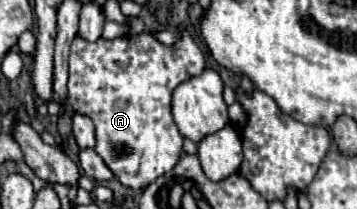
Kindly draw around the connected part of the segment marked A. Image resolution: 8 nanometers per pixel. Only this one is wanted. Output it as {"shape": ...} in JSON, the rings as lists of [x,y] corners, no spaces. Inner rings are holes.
{"shape":[[[182,29],[178,35],[178,43],[174,47],[162,45],[150,33],[138,33],[130,37],[118,39],[98,39],[94,43],[82,39],[80,35],[74,37],[70,43],[70,57],[68,57],[68,101],[72,109],[80,115],[92,119],[96,127],[96,153],[104,159],[104,163],[116,173],[116,179],[132,189],[142,189],[156,181],[160,175],[168,173],[178,159],[182,157],[182,135],[174,125],[170,113],[170,99],[172,91],[186,79],[200,75],[204,69],[204,55],[194,39]]]}

